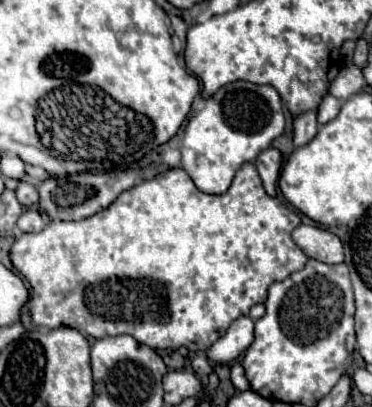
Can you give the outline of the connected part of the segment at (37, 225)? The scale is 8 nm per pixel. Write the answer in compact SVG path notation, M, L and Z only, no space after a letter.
M27 209L29 213L23 213L21 219L19 219L19 229L21 231L39 231L43 229L43 221L41 221L41 215L37 213L37 209Z

